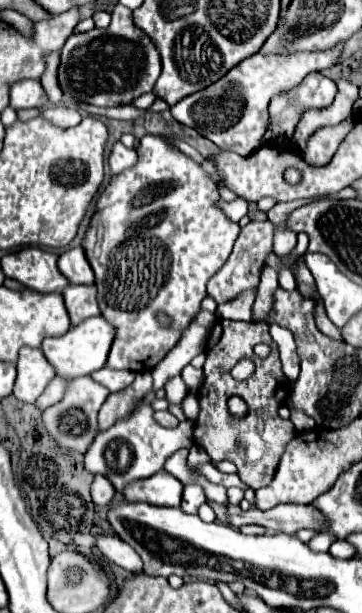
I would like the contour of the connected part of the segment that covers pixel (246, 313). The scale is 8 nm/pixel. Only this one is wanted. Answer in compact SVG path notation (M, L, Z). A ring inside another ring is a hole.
M256 291L242 293L238 299L232 299L230 303L218 305L218 317L222 319L240 319L240 321L252 321L252 303L254 303Z

